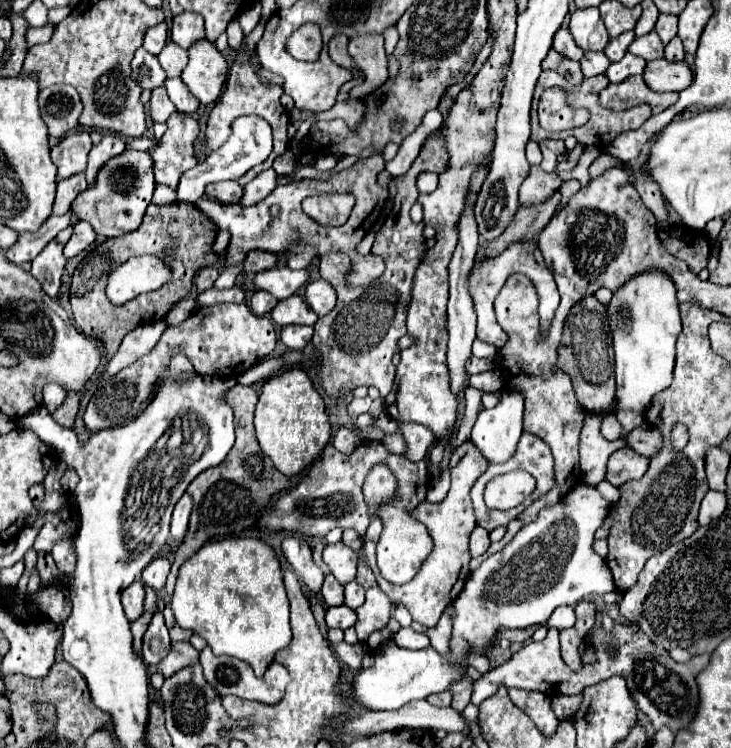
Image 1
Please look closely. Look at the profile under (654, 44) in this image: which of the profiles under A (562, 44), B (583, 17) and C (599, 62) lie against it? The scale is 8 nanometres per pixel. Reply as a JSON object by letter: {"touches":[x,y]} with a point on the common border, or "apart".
{"A":"apart","B":"apart","C":"apart"}

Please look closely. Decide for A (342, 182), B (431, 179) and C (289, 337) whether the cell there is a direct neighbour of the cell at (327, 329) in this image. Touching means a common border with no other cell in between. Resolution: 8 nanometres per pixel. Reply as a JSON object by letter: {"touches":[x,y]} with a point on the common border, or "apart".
{"A":{"touches":[351,266]},"B":{"touches":[419,174]},"C":{"touches":[312,334]}}

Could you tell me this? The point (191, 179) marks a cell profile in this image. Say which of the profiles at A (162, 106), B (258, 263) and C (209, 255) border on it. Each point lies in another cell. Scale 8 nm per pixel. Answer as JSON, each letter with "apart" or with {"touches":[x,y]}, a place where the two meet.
{"A":"apart","B":"apart","C":{"touches":[186,202]}}

